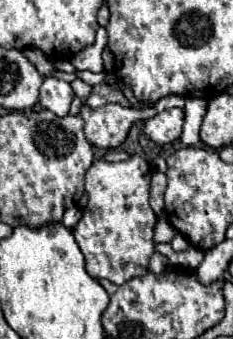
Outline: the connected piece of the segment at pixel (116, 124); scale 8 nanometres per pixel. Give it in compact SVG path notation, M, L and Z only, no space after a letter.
M165 96L151 108L125 108L121 104L105 104L101 108L81 106L81 118L85 120L85 136L97 148L117 148L125 138L129 128L137 120L149 120L155 114L169 108L183 108L183 96Z

